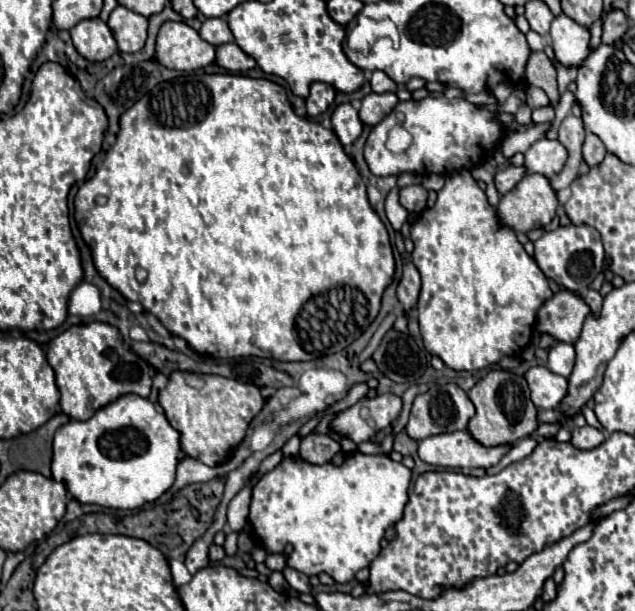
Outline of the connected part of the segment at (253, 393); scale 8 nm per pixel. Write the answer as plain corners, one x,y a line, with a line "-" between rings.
174,371
168,385
158,397
166,419
180,433
180,447
186,455
216,467
224,463
230,453
246,437
250,421
262,409
264,399
256,385
240,383
220,375
194,375
186,371

